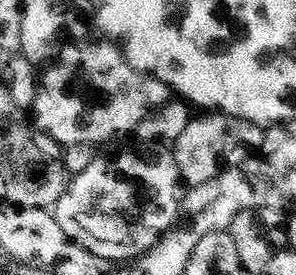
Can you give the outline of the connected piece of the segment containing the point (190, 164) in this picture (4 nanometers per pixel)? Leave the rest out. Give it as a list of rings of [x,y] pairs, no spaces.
[[[205,111],[200,115],[190,116],[187,127],[183,127],[183,131],[179,131],[179,135],[171,142],[171,152],[182,182],[186,186],[198,185],[207,183],[207,179],[220,173],[222,168],[230,163],[244,161],[250,151],[260,149],[262,136],[262,126],[247,119],[216,111]]]

